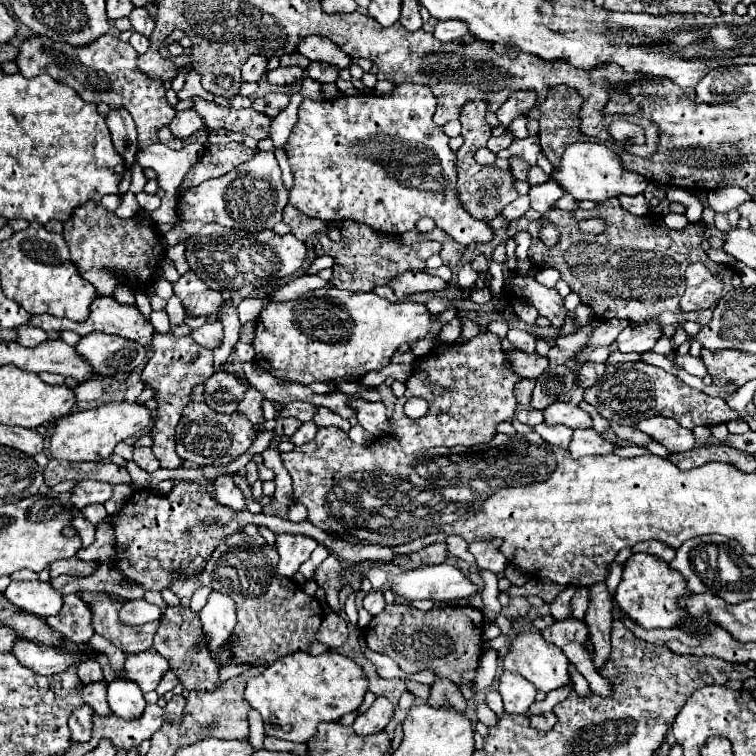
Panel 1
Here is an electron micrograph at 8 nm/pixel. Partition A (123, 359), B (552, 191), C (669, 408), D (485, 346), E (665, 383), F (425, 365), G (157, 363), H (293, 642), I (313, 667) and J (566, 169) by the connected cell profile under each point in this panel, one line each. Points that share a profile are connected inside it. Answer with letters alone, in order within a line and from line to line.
A
B
C E
D F
G
H
I
J

